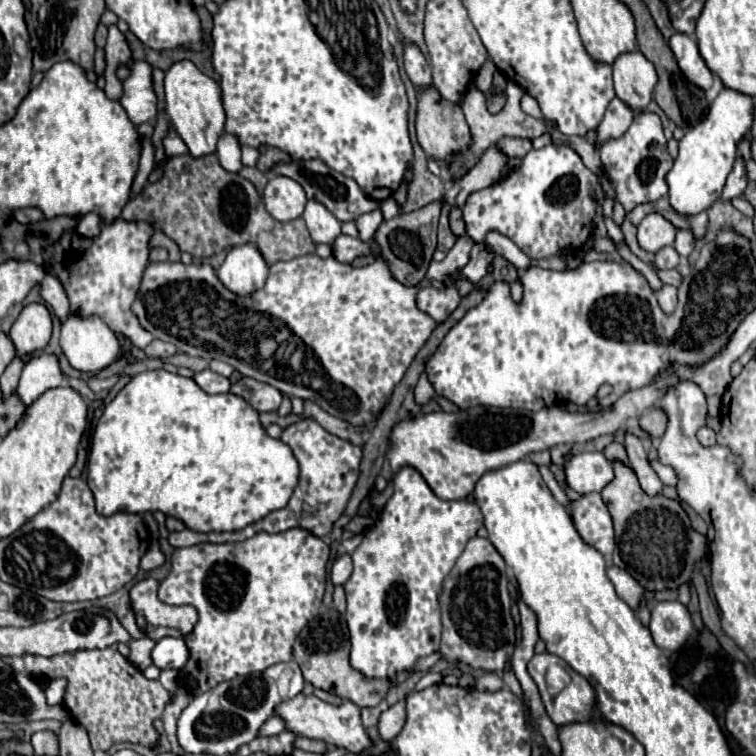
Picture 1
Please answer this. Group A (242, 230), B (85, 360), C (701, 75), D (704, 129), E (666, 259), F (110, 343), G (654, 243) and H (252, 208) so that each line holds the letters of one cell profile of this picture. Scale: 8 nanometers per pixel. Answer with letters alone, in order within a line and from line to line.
A H
B F
C
D
E
G

